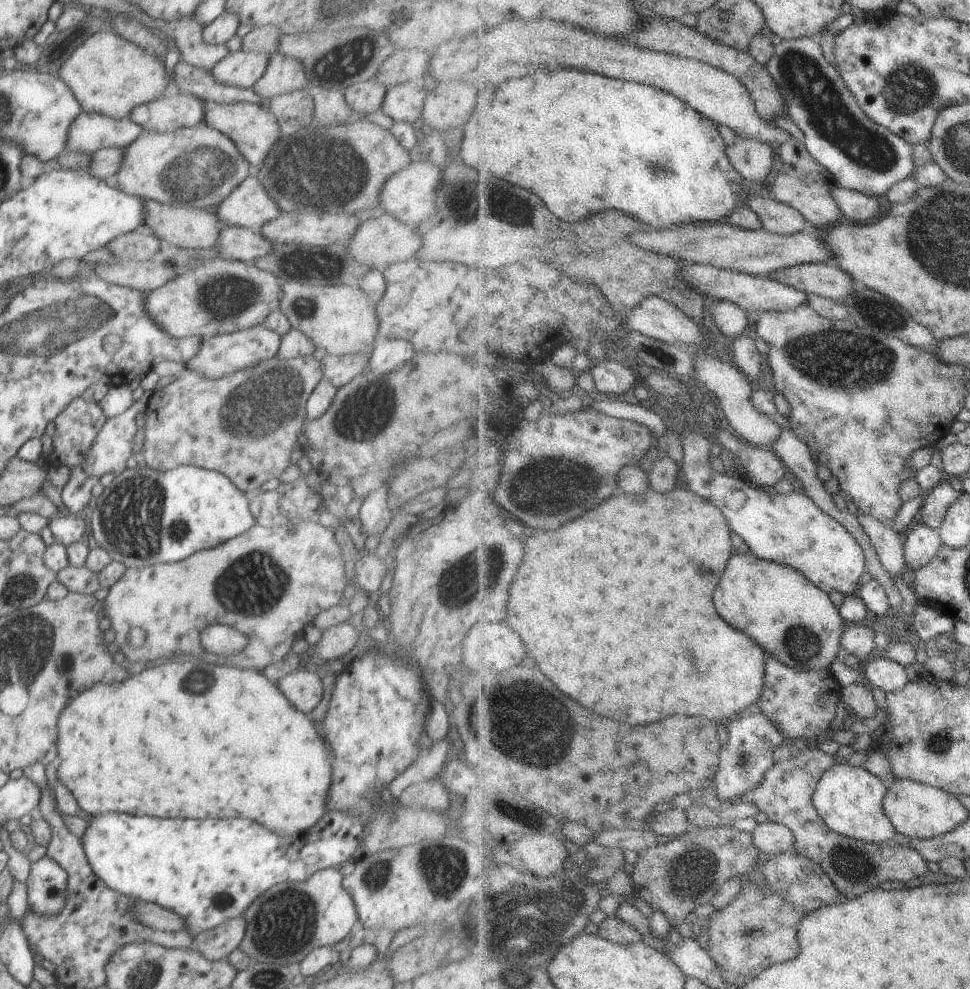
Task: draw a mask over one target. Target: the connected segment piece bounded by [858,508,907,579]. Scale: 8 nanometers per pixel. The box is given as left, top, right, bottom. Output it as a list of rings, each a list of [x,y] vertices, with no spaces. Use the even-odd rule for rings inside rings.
[[[858,508],[859,521],[865,526],[873,545],[877,548],[882,562],[894,578],[902,579],[907,564],[904,538],[892,529],[891,524],[878,520],[875,516],[866,514]]]

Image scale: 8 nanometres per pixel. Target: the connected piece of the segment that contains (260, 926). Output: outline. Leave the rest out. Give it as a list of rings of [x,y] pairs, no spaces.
[[[335,867],[320,869],[304,881],[278,884],[252,902],[244,914],[247,929],[239,949],[262,964],[301,962],[320,946],[334,946],[349,938],[357,921],[356,907],[343,887],[343,876]]]

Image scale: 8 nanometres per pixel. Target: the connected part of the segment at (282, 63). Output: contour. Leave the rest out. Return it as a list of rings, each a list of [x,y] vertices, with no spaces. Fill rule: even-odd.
[[[280,53],[271,54],[267,70],[251,89],[264,101],[268,101],[296,90],[306,88],[308,81],[301,65]]]

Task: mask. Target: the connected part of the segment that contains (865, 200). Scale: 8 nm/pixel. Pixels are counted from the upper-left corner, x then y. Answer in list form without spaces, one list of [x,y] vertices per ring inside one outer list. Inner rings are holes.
[[[840,184],[834,193],[842,209],[844,221],[868,224],[883,215],[877,198],[870,198],[864,193],[844,188]]]

